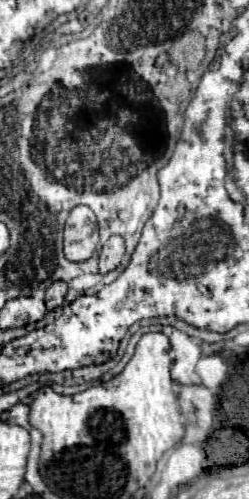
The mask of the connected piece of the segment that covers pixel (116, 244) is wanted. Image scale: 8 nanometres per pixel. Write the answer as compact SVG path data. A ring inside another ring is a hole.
M114 235L114 237L110 237L106 241L106 245L100 251L100 263L98 263L100 273L112 271L120 263L122 257L124 257L124 239L118 237L118 235Z

